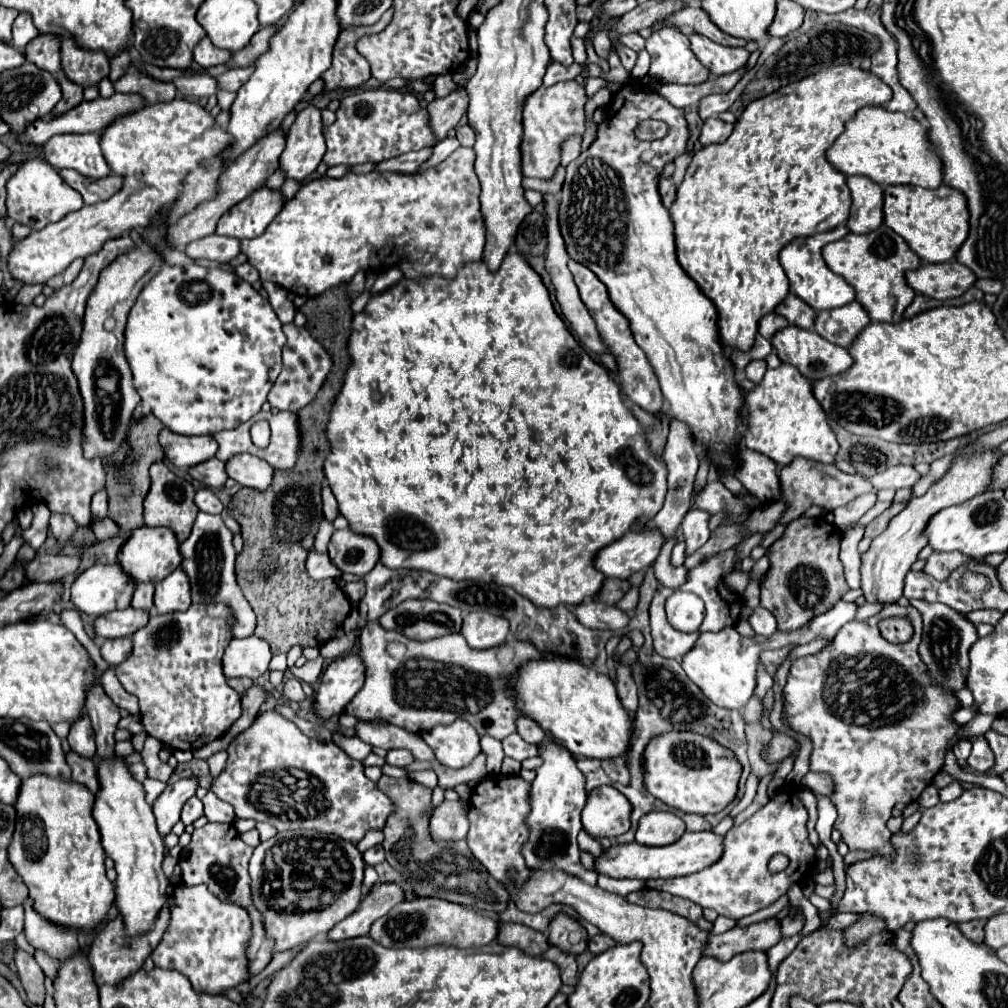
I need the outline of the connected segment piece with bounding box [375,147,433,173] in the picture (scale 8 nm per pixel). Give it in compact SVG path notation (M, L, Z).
M425 147L421 151L411 151L411 153L403 153L399 157L393 157L393 159L387 159L383 163L379 163L375 167L375 171L399 171L399 173L415 173L421 163L425 163L429 157L431 157L433 149Z

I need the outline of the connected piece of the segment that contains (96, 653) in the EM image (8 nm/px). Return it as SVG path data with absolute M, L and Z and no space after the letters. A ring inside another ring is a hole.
M65 609L61 612L61 622L69 629L77 640L87 649L91 659L102 671L110 669L109 664L101 657L100 648L95 644L84 631L83 622L80 618L80 613L77 610Z

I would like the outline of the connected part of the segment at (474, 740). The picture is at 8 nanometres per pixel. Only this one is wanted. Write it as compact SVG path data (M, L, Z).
M463 719L449 725L435 725L435 729L423 733L421 737L433 749L435 759L453 769L469 765L481 751L475 727Z

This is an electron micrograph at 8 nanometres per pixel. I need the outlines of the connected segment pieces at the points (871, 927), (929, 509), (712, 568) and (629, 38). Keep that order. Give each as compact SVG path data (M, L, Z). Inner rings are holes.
M863 915L861 921L857 921L855 925L845 929L845 935L847 935L845 939L847 939L849 947L855 947L855 945L861 943L861 939L865 939L865 937L869 937L873 933L881 933L881 931L887 931L883 919L873 917L873 915Z
M983 449L973 455L957 455L947 469L947 473L923 495L917 499L911 499L909 505L889 523L889 527L873 539L871 549L863 555L861 565L861 589L867 601L883 601L887 605L897 603L897 599L903 595L903 579L911 565L917 561L919 551L927 545L925 527L929 519L939 513L945 507L965 503L967 499L985 493L991 489L993 481L993 469L999 463L1001 453L997 449Z
M731 547L729 551L715 553L713 557L701 561L697 567L693 567L687 573L687 581L685 581L685 585L681 585L681 591L691 591L691 593L699 595L705 601L705 609L707 609L705 621L701 623L699 631L721 631L725 627L733 627L739 621L739 615L743 609L743 599L733 587L727 585L727 579L725 579L727 575L739 571L739 563L741 563L739 551L737 551L737 547Z
M633 33L633 35L625 35L625 37L621 37L621 43L623 45L627 45L629 49L633 49L633 51L643 51L645 49L645 39L641 37L641 35L637 35L637 33Z

